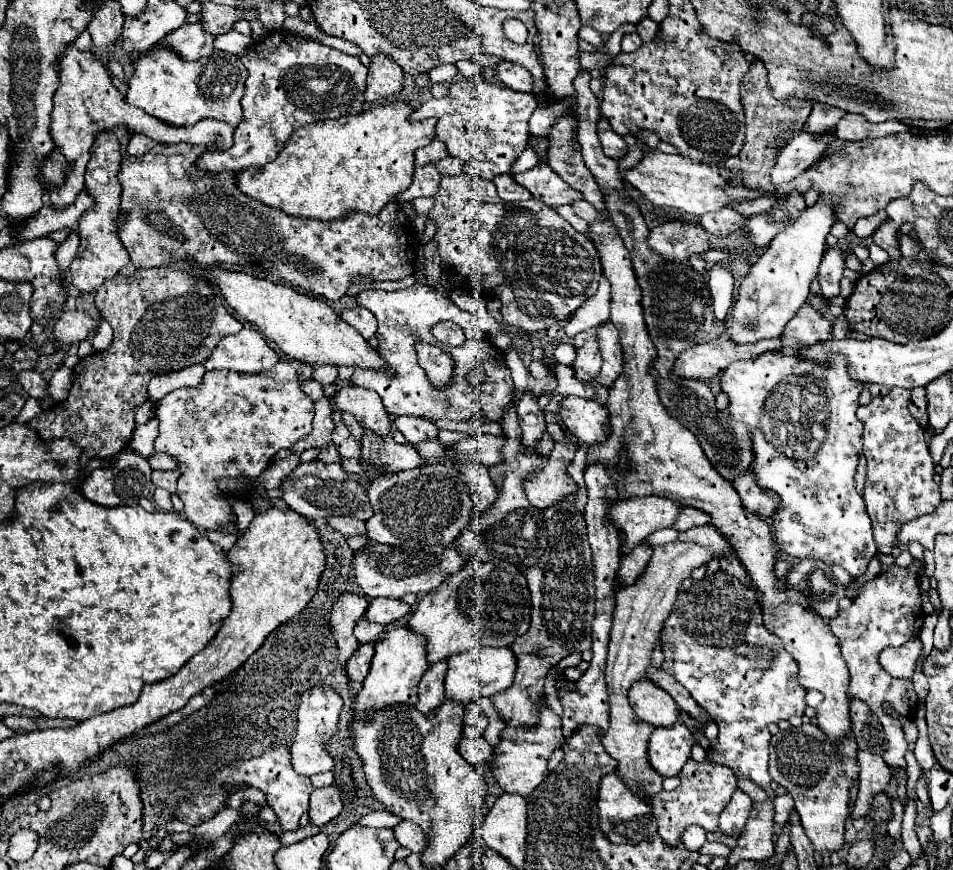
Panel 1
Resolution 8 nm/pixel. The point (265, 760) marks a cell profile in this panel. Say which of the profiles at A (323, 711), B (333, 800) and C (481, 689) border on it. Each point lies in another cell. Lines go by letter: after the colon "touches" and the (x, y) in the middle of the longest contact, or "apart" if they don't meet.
A: touches (292, 765)
B: touches (309, 799)
C: apart

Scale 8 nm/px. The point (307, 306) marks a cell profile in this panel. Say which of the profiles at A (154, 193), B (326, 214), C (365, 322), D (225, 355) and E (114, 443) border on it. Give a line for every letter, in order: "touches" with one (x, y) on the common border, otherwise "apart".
A: touches (305, 293)
B: apart
C: touches (353, 327)
D: touches (266, 339)
E: touches (220, 295)

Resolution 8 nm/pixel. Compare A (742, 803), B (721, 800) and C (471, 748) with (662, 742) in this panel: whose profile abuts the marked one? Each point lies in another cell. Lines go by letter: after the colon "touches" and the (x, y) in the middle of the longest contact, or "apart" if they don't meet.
A: apart
B: touches (683, 766)
C: apart

